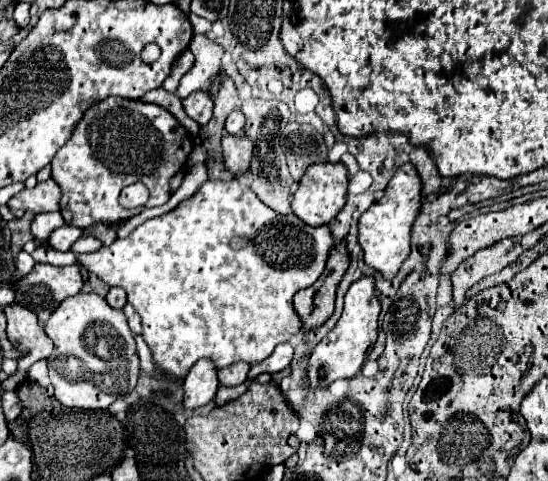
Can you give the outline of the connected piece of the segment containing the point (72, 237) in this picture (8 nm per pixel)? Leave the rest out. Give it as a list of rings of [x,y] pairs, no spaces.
[[[63,225],[61,229],[55,229],[49,237],[49,245],[57,251],[69,251],[71,245],[81,237],[81,229],[73,229],[69,225]]]

